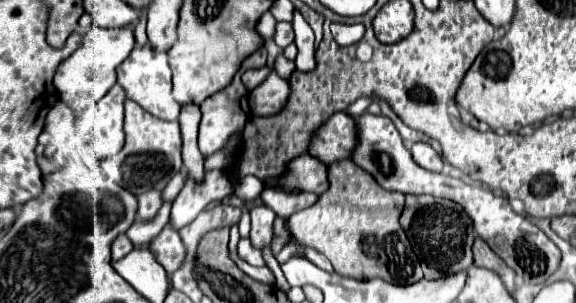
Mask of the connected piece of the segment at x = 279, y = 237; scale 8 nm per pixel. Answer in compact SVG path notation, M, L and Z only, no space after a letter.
M282 218L274 220L274 238L272 238L272 254L278 254L280 248L288 242L288 230Z

